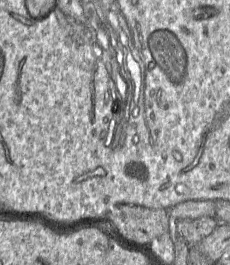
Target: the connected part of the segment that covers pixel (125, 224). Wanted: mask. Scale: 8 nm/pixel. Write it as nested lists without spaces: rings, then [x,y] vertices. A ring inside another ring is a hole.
[[[119,204],[106,216],[124,237],[145,246],[151,246],[153,239],[173,232],[173,222],[165,209]]]

